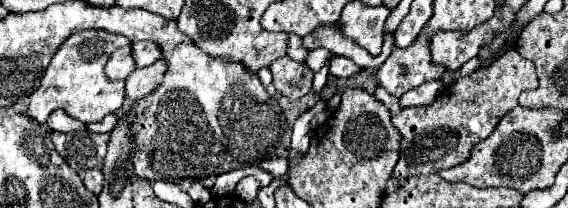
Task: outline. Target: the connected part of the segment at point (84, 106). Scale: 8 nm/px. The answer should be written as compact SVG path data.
M85 29L79 33L73 33L55 53L49 67L45 69L45 75L41 79L39 89L33 91L31 103L29 103L29 117L33 117L39 123L45 123L49 113L55 109L63 109L69 117L79 119L83 123L101 121L103 115L117 111L125 97L125 83L123 81L107 81L103 67L113 51L117 51L123 45L129 45L131 41L125 35L115 35L103 29Z

